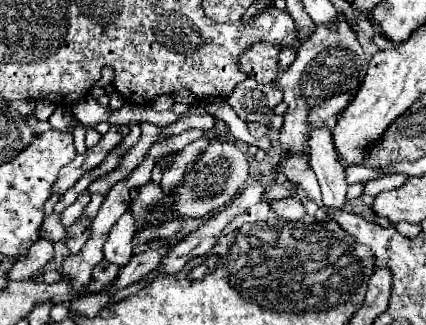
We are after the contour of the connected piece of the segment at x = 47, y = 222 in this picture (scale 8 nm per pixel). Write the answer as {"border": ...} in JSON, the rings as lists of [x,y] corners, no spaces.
{"border":[[[53,211],[45,217],[41,226],[41,237],[56,243],[66,237],[66,229],[61,223],[61,214]]]}

